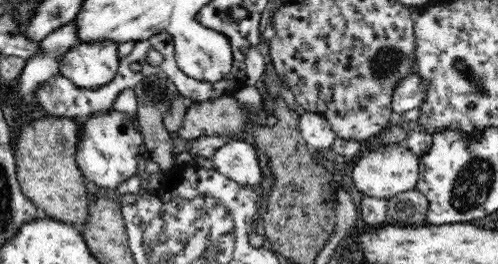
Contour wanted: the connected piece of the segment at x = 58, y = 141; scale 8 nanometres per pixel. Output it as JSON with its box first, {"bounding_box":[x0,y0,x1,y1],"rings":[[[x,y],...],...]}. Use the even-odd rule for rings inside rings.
{"bounding_box":[16,116,94,226],"rings":[[[45,116],[22,126],[16,138],[16,176],[24,195],[51,219],[80,226],[88,222],[88,204],[94,195],[84,184],[85,176],[76,162],[82,125],[66,117]]]}

